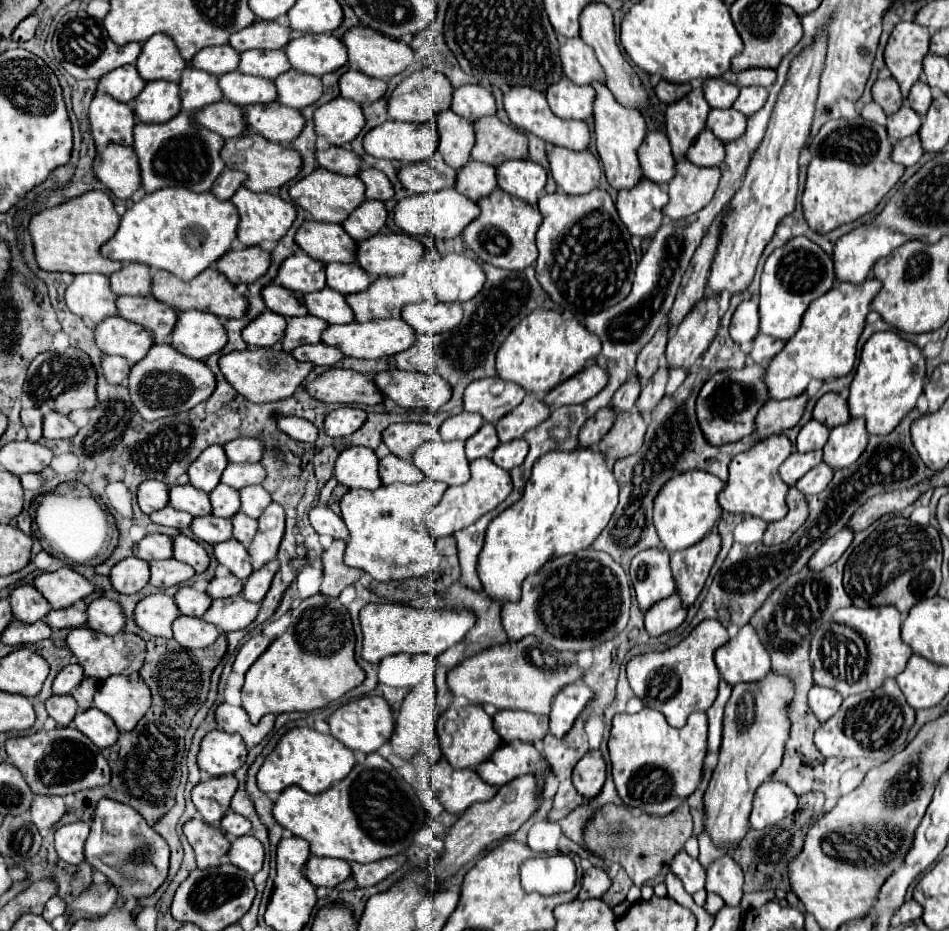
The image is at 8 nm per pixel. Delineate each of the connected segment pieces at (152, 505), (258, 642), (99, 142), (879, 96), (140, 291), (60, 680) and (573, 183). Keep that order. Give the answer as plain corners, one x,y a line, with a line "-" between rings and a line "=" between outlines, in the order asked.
156,480
142,482
138,488
140,510
144,514
152,514
156,510
162,510
164,506
168,506
168,492
170,492
170,488
164,486
164,482
156,482
=
256,634
252,636
246,644
242,644
242,648
238,650
238,656
236,656
236,662
232,666
232,670
236,674
246,674
248,668
264,654
264,650
270,646
270,638
264,636
264,634
=
96,94
88,116
90,132
98,148
106,148
108,144
132,146
136,116
128,104
118,102
108,94
=
894,78
876,80
872,86
872,96
874,96
874,102
880,104
886,114
894,114
904,102
902,92
898,88
898,82
=
126,264
122,270
110,276
112,292
118,296
148,296
152,292
152,276
146,264
=
68,664
54,680
54,694
70,694
78,684
80,680
84,680
84,670
80,664
=
554,146
548,152
548,160
550,172
564,194
588,194
598,188
602,168
600,160
592,152
574,152

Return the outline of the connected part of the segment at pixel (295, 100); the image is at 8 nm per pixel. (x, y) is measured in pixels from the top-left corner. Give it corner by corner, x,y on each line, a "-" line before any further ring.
288,70
274,82
278,88
278,102
288,108
302,110
318,102
322,96
322,80
310,74
300,74
298,70

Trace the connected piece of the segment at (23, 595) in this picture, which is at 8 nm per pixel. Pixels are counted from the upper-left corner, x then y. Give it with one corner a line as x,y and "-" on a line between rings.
32,584
16,588
10,596
10,606
12,606
14,618
26,624
42,620
52,610
46,598

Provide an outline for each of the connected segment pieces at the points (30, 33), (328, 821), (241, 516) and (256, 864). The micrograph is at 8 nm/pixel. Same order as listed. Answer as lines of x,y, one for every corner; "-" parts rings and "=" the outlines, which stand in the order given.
34,14
28,16
26,20
22,20
22,22
16,26
16,30
14,30
14,34
12,34
12,40
16,40
16,42
26,42
26,40
34,38
36,26
38,26
38,16
34,16
=
368,754
362,764
326,792
308,794
290,786
274,802
272,816
294,836
308,840
314,856
340,858
346,862
376,862
408,850
414,834
426,824
428,812
414,796
412,786
382,756
=
238,512
238,514
234,514
232,524
234,524
234,538
238,542
242,542
244,546
248,546
252,542
252,538
254,538
256,530
258,530
258,522
248,518
244,512
=
250,834
240,836
232,842
228,860
234,866
240,866
242,870
246,870
248,874
256,874
256,872
260,872
262,862
264,862
264,846
258,838
254,838

